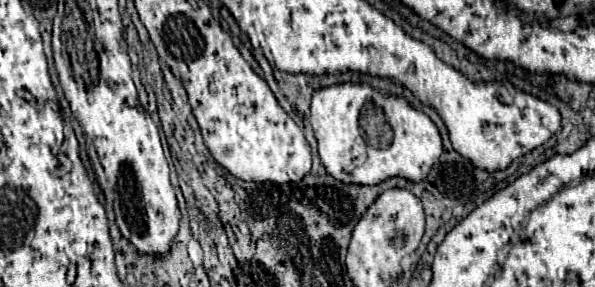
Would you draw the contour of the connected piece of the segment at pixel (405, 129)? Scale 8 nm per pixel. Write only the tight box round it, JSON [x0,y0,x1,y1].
[310,83,442,185]

